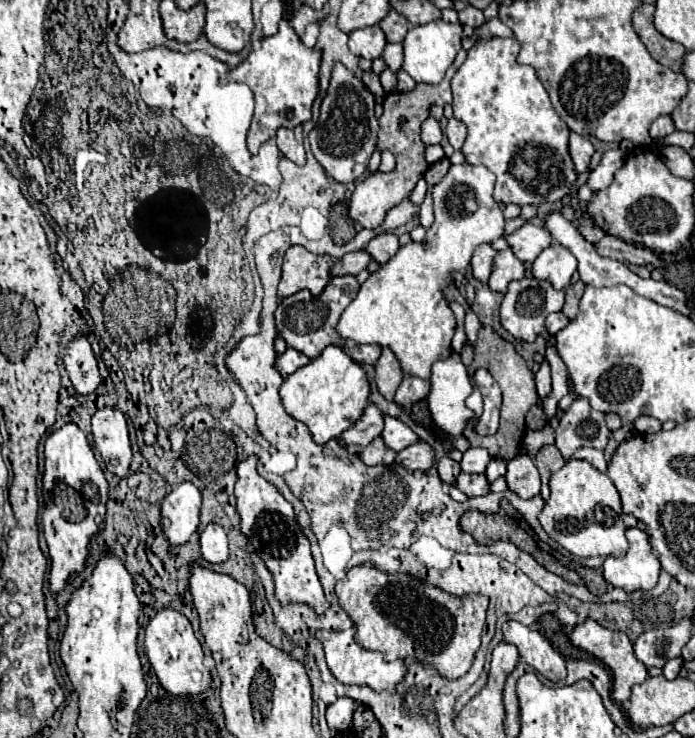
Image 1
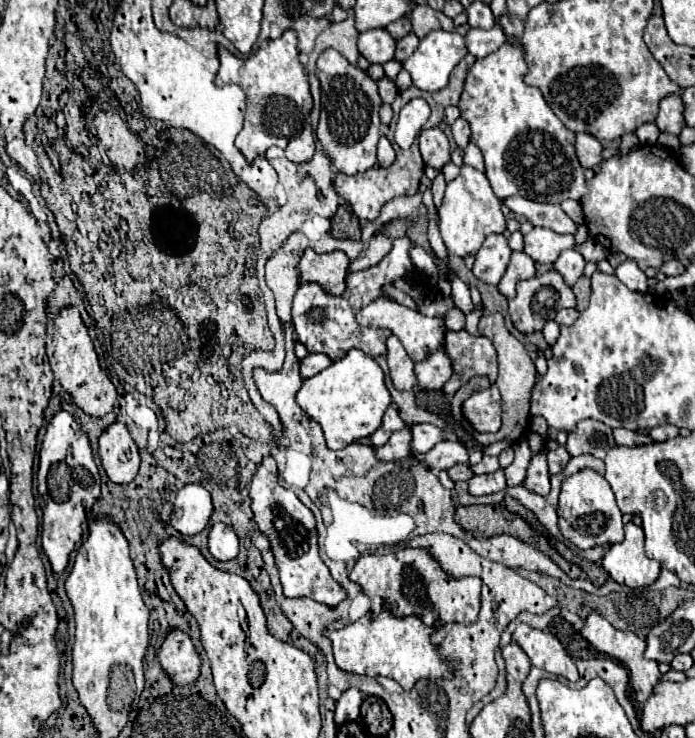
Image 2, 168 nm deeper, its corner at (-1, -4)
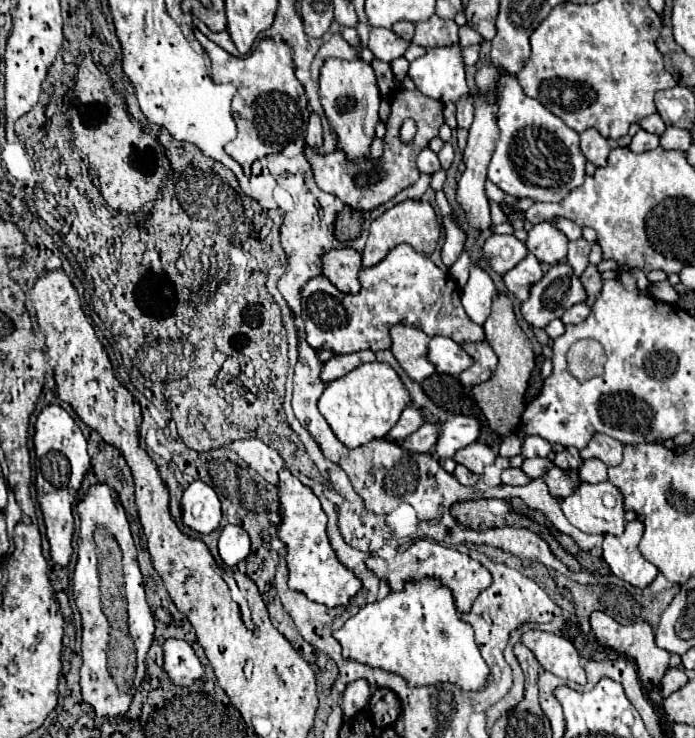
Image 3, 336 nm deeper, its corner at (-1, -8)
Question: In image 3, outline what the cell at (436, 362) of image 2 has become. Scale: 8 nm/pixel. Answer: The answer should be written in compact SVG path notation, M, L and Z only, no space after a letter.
M433 337L429 343L429 361L439 373L459 375L473 365L473 357L451 337Z

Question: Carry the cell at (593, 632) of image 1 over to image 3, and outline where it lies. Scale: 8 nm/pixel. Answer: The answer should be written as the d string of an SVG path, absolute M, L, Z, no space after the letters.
M595 611L595 613L591 613L591 627L593 627L593 633L597 635L599 643L603 643L603 645L607 645L607 647L611 647L611 649L615 649L615 651L619 651L619 653L631 657L631 659L637 663L639 675L641 675L641 681L643 681L645 689L651 691L653 687L659 685L663 673L665 673L667 667L669 667L669 657L671 657L671 653L667 653L667 651L663 651L663 649L659 649L659 647L655 645L653 627L651 627L647 621L631 623L631 625L621 625L621 623L617 623L613 617L609 617L607 613Z

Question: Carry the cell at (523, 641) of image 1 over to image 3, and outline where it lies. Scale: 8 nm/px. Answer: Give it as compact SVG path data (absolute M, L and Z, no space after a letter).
M525 631L521 643L527 645L537 655L539 663L553 675L579 685L587 683L585 669L579 661L579 651L569 639L545 631Z

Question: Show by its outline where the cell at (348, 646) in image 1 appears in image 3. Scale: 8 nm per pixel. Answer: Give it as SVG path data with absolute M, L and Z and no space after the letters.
M435 577L411 581L405 591L391 591L385 599L367 603L333 637L341 643L345 659L397 673L409 685L449 681L467 691L487 687L489 667L475 645L473 629L459 617L451 589Z

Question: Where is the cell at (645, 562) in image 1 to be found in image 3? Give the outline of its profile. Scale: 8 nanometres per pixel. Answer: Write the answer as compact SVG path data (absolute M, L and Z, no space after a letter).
M629 521L625 525L625 533L615 537L615 535L605 535L603 541L603 559L611 567L611 571L635 585L635 587L647 587L659 573L659 569L649 563L641 553L639 553L639 541L643 537L643 523L641 521Z

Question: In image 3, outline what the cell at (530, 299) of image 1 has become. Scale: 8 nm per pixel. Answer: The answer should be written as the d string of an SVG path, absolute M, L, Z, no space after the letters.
M561 261L553 265L537 285L533 285L521 313L533 327L547 327L549 321L561 317L569 307L583 303L585 299L587 293L583 283L573 275L571 265Z

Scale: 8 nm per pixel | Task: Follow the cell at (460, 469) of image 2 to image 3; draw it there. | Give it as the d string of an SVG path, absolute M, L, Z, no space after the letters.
M457 465L457 469L455 469L455 477L457 477L463 485L475 485L475 483L479 481L479 475L471 473L465 465Z

